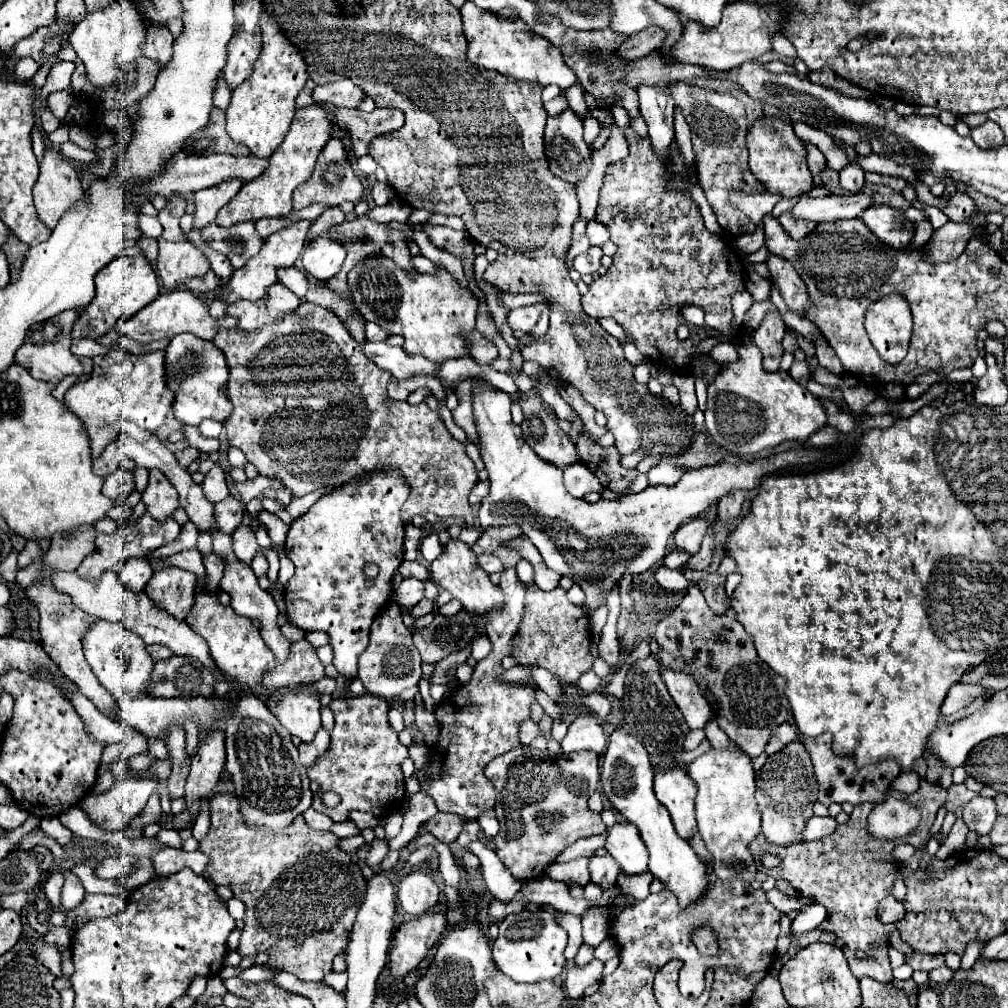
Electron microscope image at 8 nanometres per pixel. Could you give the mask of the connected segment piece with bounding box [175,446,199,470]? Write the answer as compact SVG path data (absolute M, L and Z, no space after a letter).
M189 446L189 448L185 448L185 450L177 450L175 456L177 456L177 462L187 470L187 468L193 464L193 460L199 456L199 450Z

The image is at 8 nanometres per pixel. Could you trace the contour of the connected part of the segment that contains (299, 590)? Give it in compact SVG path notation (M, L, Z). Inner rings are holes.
M399 468L387 472L369 472L365 480L347 482L329 494L321 496L307 514L297 518L285 540L285 554L295 564L295 576L287 582L285 588L285 606L287 618L291 624L305 632L323 630L331 636L333 648L333 666L347 680L357 678L357 658L369 644L369 628L375 616L391 602L393 586L391 578L403 562L403 520L401 506L407 500L411 488L407 488L407 480ZM367 562L375 562L379 566L379 576L369 580L363 574L363 566Z

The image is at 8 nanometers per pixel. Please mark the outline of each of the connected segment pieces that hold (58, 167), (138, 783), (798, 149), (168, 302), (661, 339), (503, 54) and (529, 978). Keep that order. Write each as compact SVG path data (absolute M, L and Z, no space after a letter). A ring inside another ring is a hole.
M45 148L43 160L39 162L39 178L33 188L33 198L39 218L49 228L55 228L63 212L83 198L75 166L53 148Z
M129 778L115 782L103 796L87 796L81 810L93 824L109 832L125 832L129 822L145 808L149 796L159 790L157 778Z
M761 116L753 122L747 132L749 148L749 168L757 180L771 194L781 194L783 198L795 198L813 188L813 176L807 168L807 150L803 140L799 140L789 122L783 122L775 116Z
M173 290L167 294L161 294L157 300L153 300L147 308L143 308L141 312L137 312L131 320L119 320L115 326L123 336L137 340L137 342L153 342L159 338L173 338L177 334L189 332L195 334L203 340L213 340L215 332L219 332L219 328L223 328L223 320L215 320L209 314L209 308L205 306L205 302L197 296L193 296L187 290Z
M631 126L625 128L625 136L629 156L607 168L595 216L597 222L607 226L619 250L609 270L599 276L581 298L583 310L591 318L613 318L633 338L649 362L657 366L673 366L677 362L677 366L687 366L695 378L705 376L709 384L713 376L717 376L719 364L707 360L703 368L695 368L701 356L695 352L695 344L707 338L705 330L691 324L689 340L679 340L675 330L679 324L687 324L681 310L693 304L705 312L705 326L719 330L727 342L737 336L731 328L731 296L745 290L741 256L721 236L703 226L699 206L691 196L667 188L671 180L681 178L691 182L697 178L695 168L685 164L679 146L671 152L671 160L659 160L659 156L651 152L651 140L647 140L647 136L637 136ZM665 164L675 164L675 172L667 172Z
M465 2L461 6L461 18L463 18L463 32L469 42L467 58L473 64L487 70L497 70L505 76L515 76L517 80L539 82L541 86L557 84L561 90L577 82L577 76L563 62L559 48L549 44L549 40L545 40L543 36L531 32L521 18L517 20L497 18L495 12L483 10L473 2Z
M523 910L521 914L511 914L499 924L499 936L493 942L493 960L497 968L507 974L511 980L521 982L521 984L537 984L539 980L553 980L555 976L561 974L565 966L565 956L563 950L567 946L567 932L555 922L555 918L545 910Z

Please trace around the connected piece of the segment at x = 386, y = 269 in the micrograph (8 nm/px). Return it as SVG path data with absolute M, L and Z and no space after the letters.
M373 254L367 260L361 260L351 272L349 272L349 288L351 288L351 298L355 308L363 314L367 322L375 322L381 328L399 334L405 338L405 352L407 354L419 354L435 364L441 364L451 358L463 358L469 356L463 332L473 332L475 328L475 312L477 312L477 298L473 298L467 290L463 290L449 272L445 272L439 266L437 276L427 276L427 274L407 274L403 272L395 262L391 262L385 256Z

